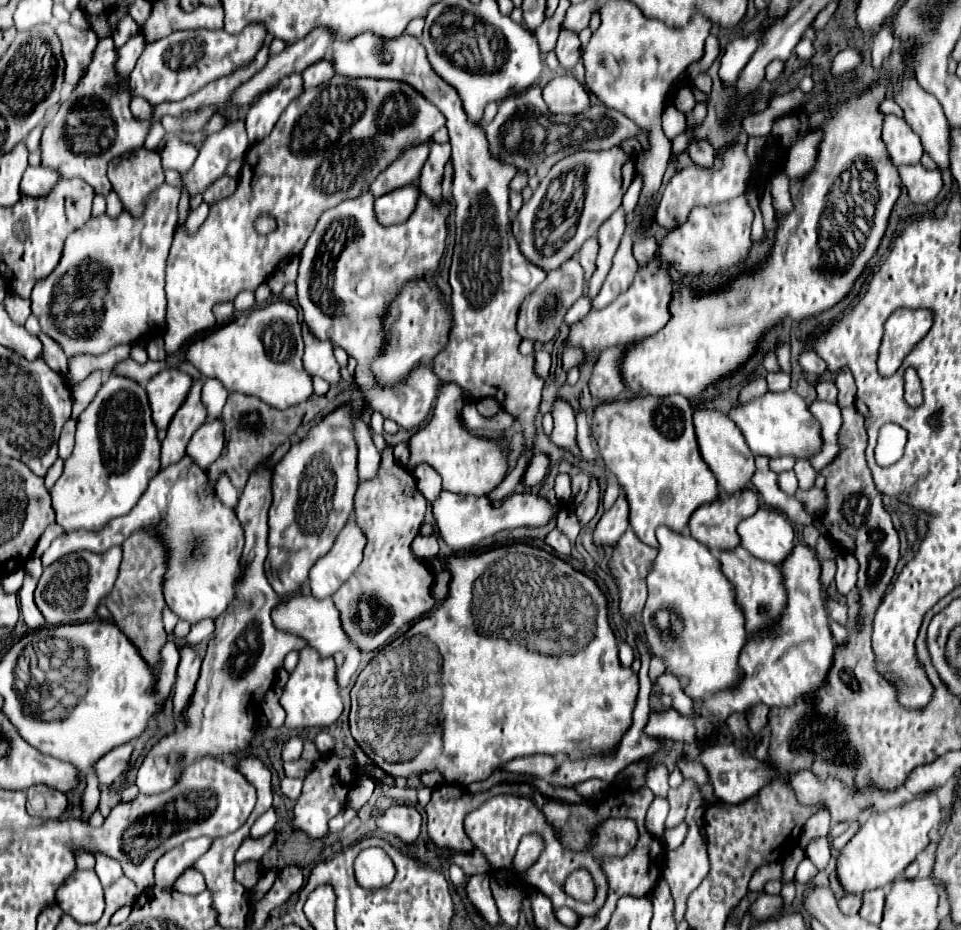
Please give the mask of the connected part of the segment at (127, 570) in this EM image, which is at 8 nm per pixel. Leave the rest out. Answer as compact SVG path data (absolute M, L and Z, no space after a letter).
M135 532L123 544L123 562L121 562L119 578L115 582L113 592L105 600L113 616L113 622L121 628L123 634L127 634L127 638L135 644L135 648L139 648L139 654L151 664L151 668L157 666L159 652L167 642L167 634L161 622L161 612L165 606L163 586L161 586L165 574L165 562L167 562L167 554L163 544L153 536Z

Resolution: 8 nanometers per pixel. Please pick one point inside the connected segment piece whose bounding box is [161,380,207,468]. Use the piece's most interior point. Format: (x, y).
(192, 414)

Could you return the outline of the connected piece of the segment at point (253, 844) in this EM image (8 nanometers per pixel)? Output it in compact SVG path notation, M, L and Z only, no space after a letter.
M271 830L269 834L265 834L265 836L259 838L259 840L247 838L247 840L239 846L239 850L237 850L237 854L235 854L235 862L241 864L241 862L247 862L247 860L261 860L261 858L267 854L267 850L275 844L275 836L277 836L277 832Z

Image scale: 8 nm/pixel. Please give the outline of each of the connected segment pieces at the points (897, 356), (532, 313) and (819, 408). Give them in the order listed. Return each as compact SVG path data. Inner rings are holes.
M897 310L885 322L885 336L879 348L877 368L881 376L891 376L903 358L925 336L933 324L931 310Z
M571 258L567 260L563 266L559 266L557 270L549 272L549 276L525 298L523 306L521 306L521 318L523 322L517 326L517 332L523 340L533 340L533 342L549 342L557 336L563 318L567 314L567 310L571 308L571 304L583 294L583 268L581 264Z
M815 400L809 406L809 410L821 422L821 428L823 428L823 450L811 458L811 466L817 472L821 472L825 468L825 464L835 460L835 454L841 452L841 444L839 444L839 430L843 426L841 406L837 402Z

